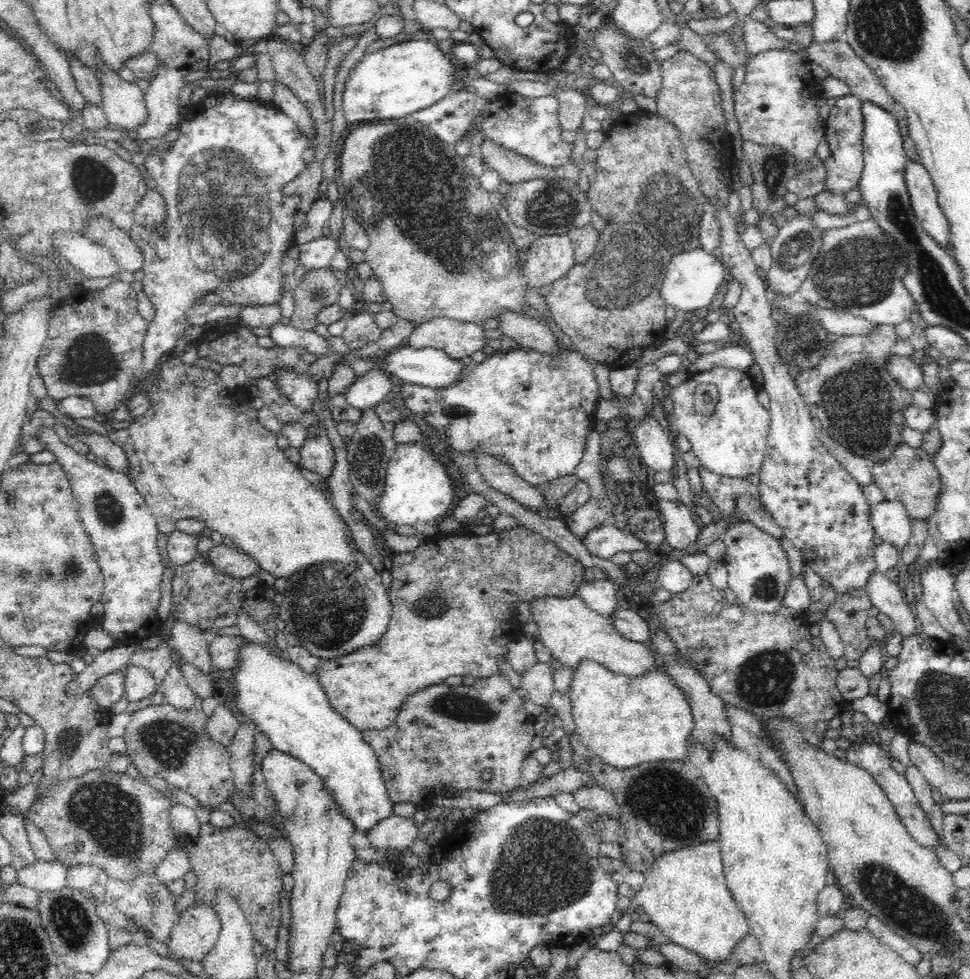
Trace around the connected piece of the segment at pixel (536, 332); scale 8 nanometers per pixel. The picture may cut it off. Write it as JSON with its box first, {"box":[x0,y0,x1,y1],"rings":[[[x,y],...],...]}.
{"box":[499,312,559,355],"rings":[[[503,312],[499,330],[502,335],[516,341],[517,345],[542,353],[542,355],[552,355],[557,352],[559,344],[549,327],[541,320],[524,319],[522,315],[512,312]]]}

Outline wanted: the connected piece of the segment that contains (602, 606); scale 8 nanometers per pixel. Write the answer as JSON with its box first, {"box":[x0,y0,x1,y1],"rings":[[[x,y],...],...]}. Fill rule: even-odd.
{"box":[577,579,621,617],"rings":[[[607,579],[596,580],[592,583],[580,584],[577,596],[598,614],[610,617],[614,610],[621,608],[619,606],[617,587]]]}

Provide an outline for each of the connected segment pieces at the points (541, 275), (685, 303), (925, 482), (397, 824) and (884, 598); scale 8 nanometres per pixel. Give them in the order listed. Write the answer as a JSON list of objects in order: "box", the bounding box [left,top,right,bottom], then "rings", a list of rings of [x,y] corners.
[{"box":[523,235,576,289],"rings":[[[537,235],[527,251],[523,274],[537,289],[563,277],[576,264],[574,245],[566,235]]]},{"box":[660,246,730,312],"rings":[[[699,246],[694,250],[674,253],[672,260],[668,263],[660,294],[667,306],[676,307],[676,311],[692,312],[710,308],[720,286],[730,279],[729,273],[723,268],[722,261]]]},{"box":[872,443,941,520],"rings":[[[901,443],[892,457],[872,464],[872,479],[884,493],[885,500],[902,503],[912,519],[927,520],[936,512],[941,486],[940,475],[932,457],[920,447],[912,448]]]},{"box":[367,815,419,851],"rings":[[[391,815],[367,835],[367,843],[373,850],[404,851],[408,850],[418,835],[419,828],[413,818]]]},{"box":[865,570,921,638],"rings":[[[877,570],[870,577],[865,590],[873,606],[892,619],[891,633],[906,638],[921,632],[914,609],[907,604],[905,587],[902,584],[894,584],[886,573]]]}]

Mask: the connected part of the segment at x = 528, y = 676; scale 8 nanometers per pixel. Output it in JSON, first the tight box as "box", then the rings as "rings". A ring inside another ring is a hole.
{"box":[521,662,555,706],"rings":[[[536,662],[534,666],[526,668],[521,675],[521,688],[527,692],[527,696],[540,706],[547,706],[552,692],[555,691],[552,666],[550,663]]]}

